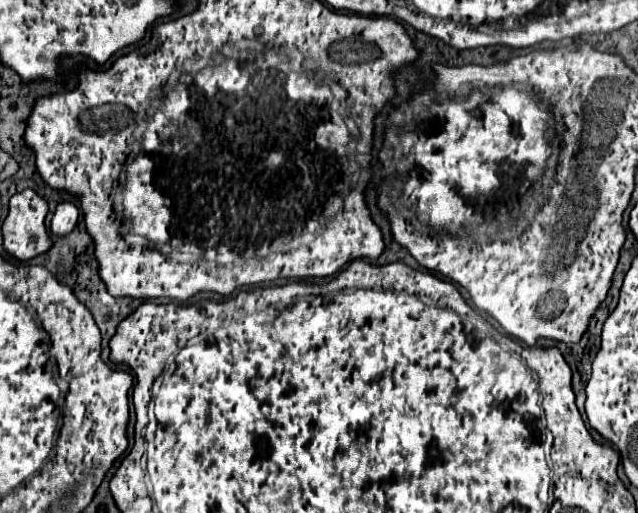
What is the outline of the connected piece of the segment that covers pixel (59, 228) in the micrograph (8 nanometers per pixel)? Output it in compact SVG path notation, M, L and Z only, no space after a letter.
M70 201L60 203L56 207L54 217L52 217L52 227L50 227L52 233L54 235L68 235L76 225L78 215L80 215L80 211L78 211L78 207L74 203L70 203Z

